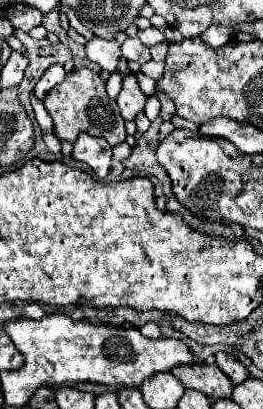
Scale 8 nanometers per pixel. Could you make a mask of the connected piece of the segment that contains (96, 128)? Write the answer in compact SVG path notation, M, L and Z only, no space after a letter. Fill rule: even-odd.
M88 67L74 69L72 73L66 75L66 79L60 85L56 85L52 91L48 91L48 95L44 97L44 107L54 121L58 139L66 139L66 141L74 143L78 133L86 131L94 137L106 137L106 141L110 145L126 141L126 127L124 127L124 119L120 115L116 101L112 101L106 95L104 79Z

